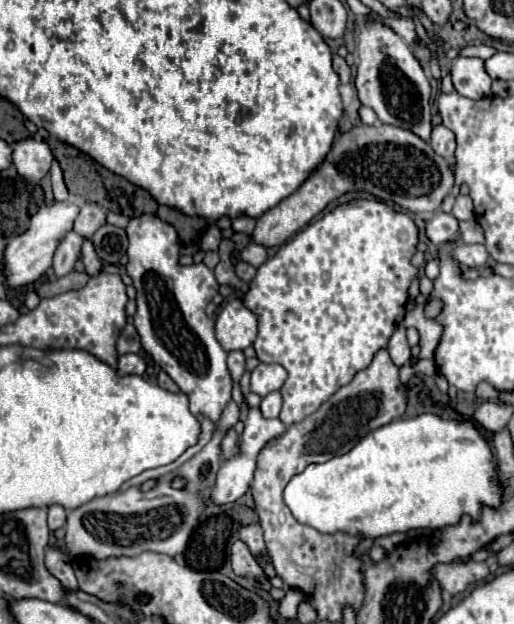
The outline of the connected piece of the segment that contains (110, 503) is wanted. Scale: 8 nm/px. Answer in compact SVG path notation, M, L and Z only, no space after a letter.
M231 401L221 421L217 423L217 433L211 437L211 441L187 463L183 463L175 475L181 475L187 479L185 489L173 489L169 481L173 479L173 473L159 477L155 489L143 493L139 487L129 487L127 491L119 491L115 495L97 497L73 511L67 513L65 523L65 547L69 549L69 555L73 559L107 559L107 557L133 557L145 551L165 553L165 555L177 555L185 551L185 545L189 541L189 535L193 527L199 521L199 515L203 511L203 501L199 493L205 487L213 487L215 475L219 471L219 443L223 433L233 427L239 419L239 407Z

